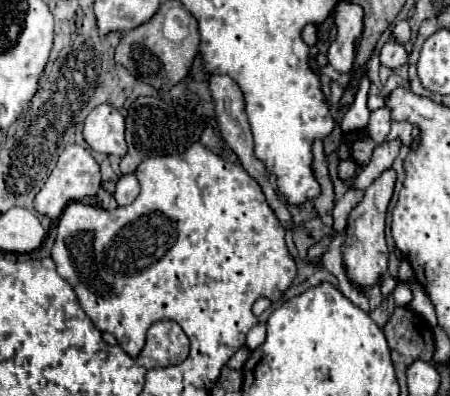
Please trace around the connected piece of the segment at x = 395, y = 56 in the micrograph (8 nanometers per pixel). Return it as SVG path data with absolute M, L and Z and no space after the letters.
M389 39L389 41L383 45L379 59L381 59L381 65L385 65L385 67L389 67L389 69L397 69L397 67L401 67L401 65L407 63L407 53L405 53L403 45L399 45L397 41Z

